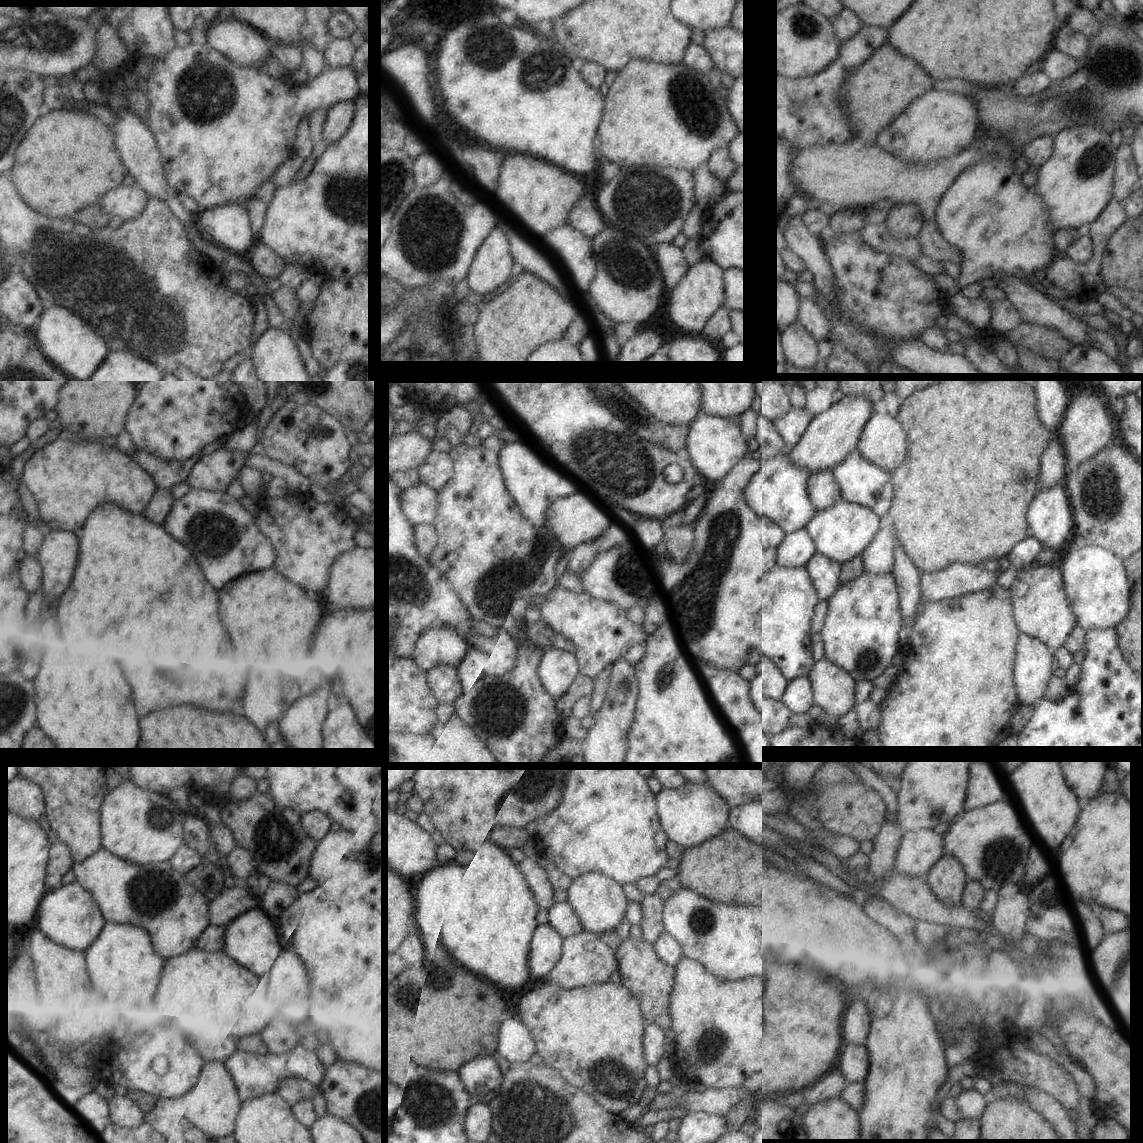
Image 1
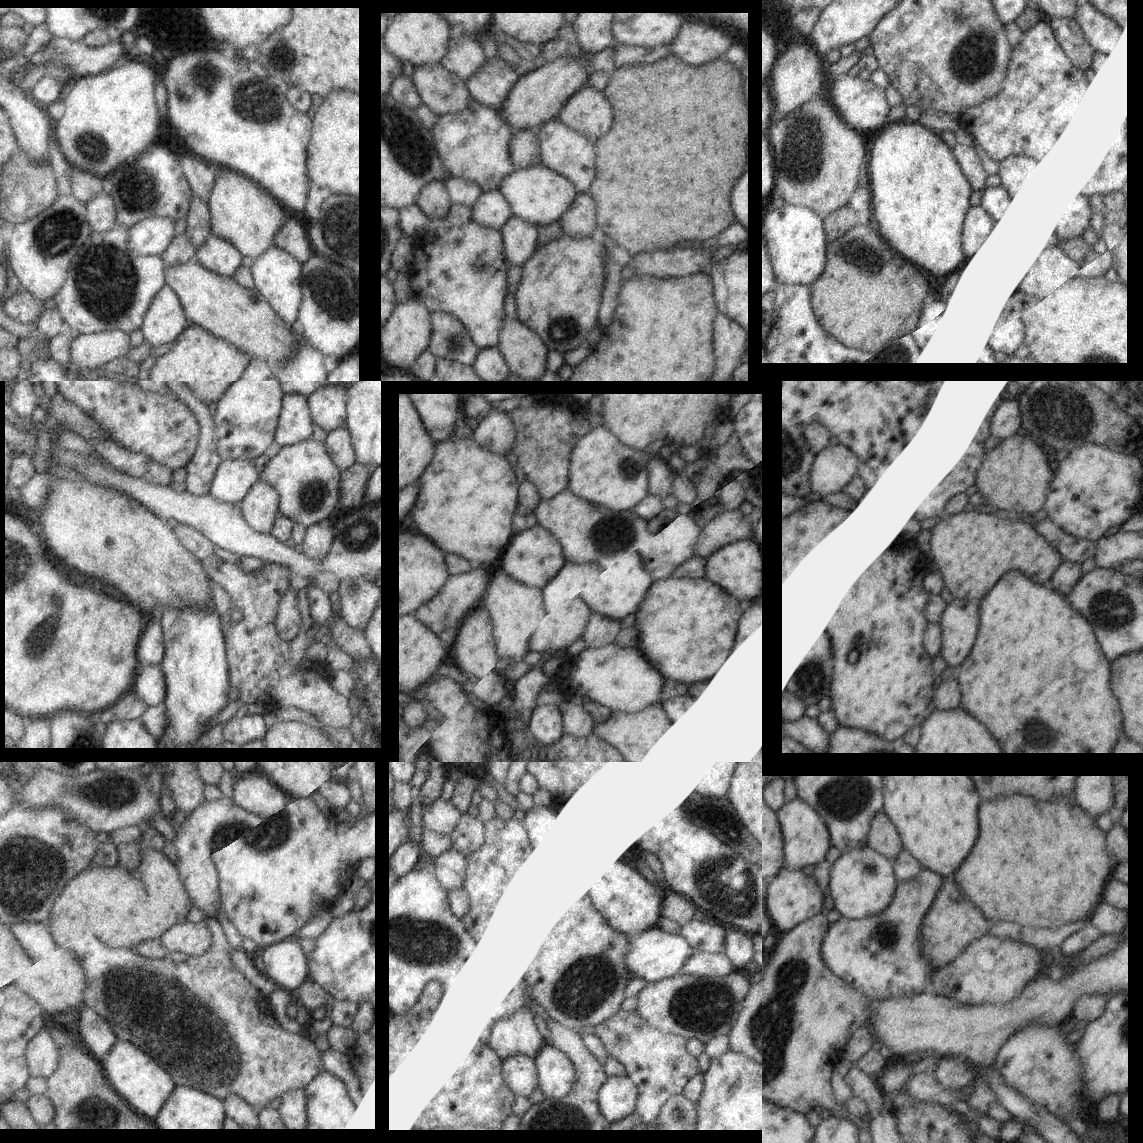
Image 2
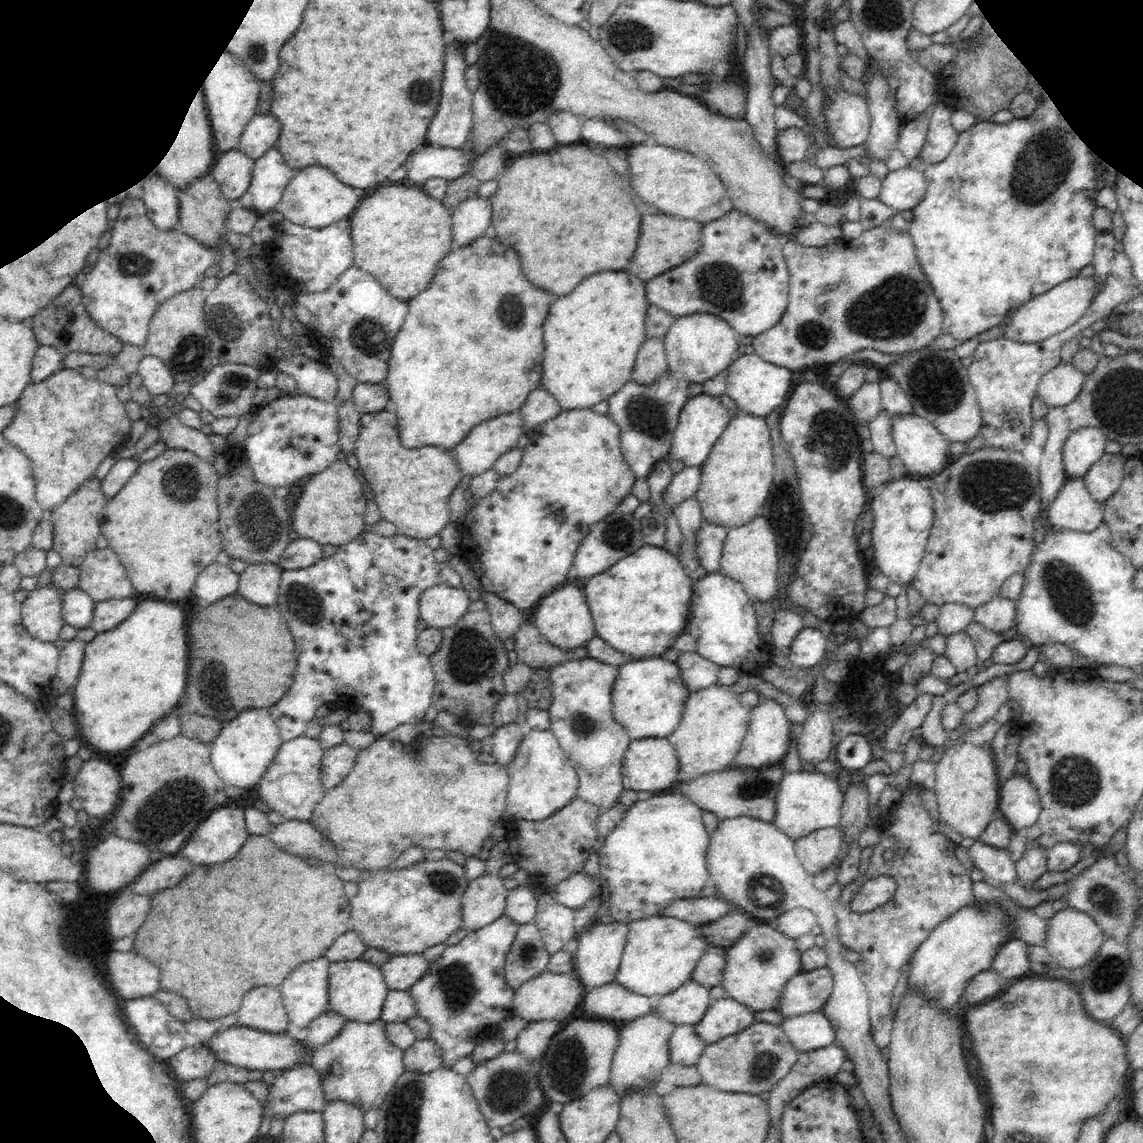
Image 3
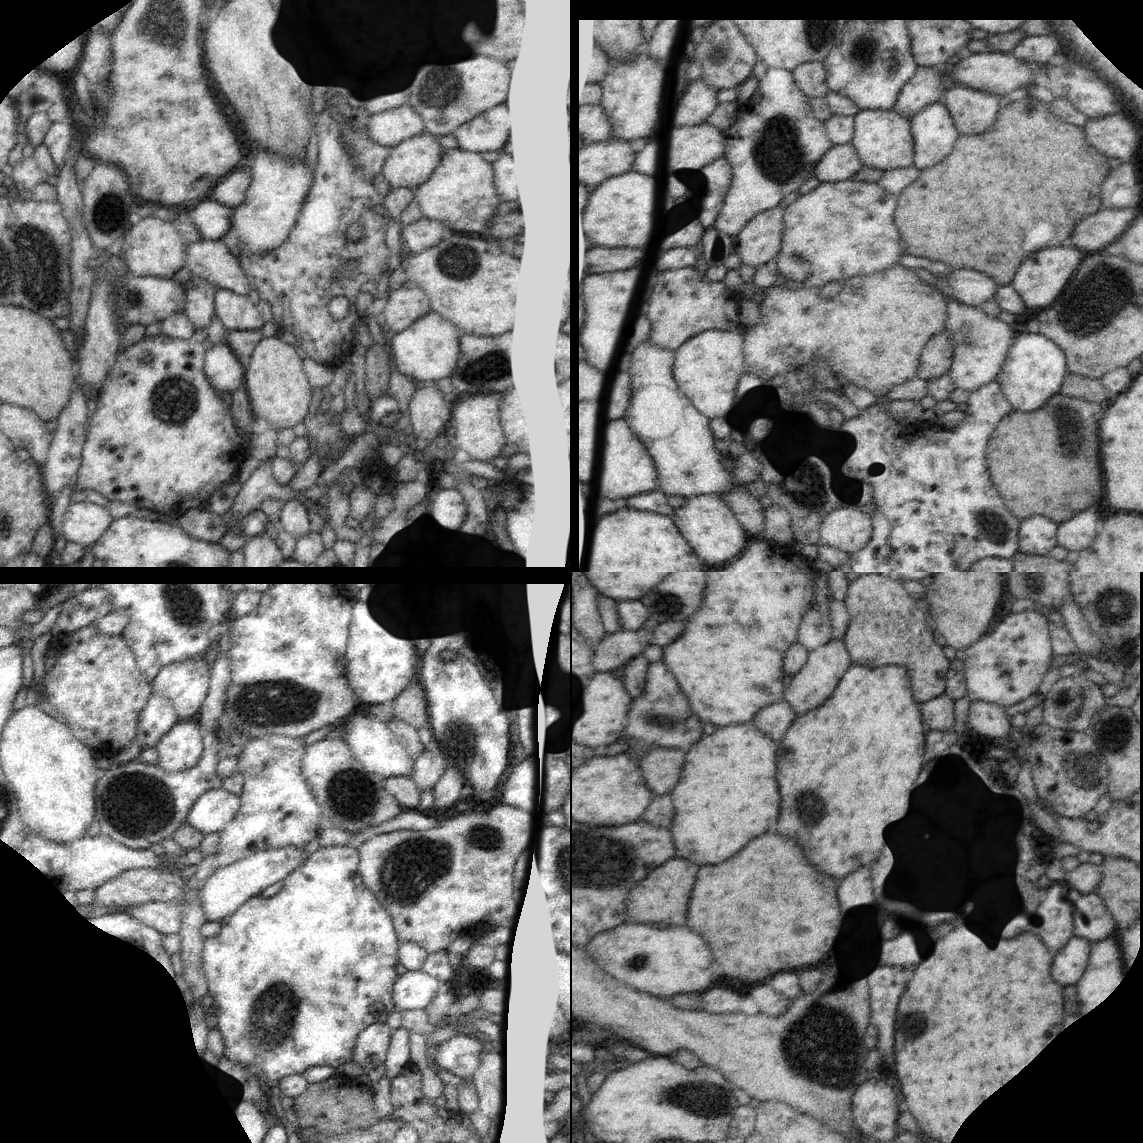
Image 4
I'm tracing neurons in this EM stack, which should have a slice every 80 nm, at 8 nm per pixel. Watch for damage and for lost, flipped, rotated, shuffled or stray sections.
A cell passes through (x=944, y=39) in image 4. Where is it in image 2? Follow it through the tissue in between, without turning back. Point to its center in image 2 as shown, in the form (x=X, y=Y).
(x=488, y=87)

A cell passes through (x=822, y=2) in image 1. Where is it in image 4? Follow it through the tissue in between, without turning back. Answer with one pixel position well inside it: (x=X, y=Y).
(x=661, y=765)

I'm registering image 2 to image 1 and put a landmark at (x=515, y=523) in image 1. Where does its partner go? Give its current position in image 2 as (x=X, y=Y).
(x=598, y=931)

